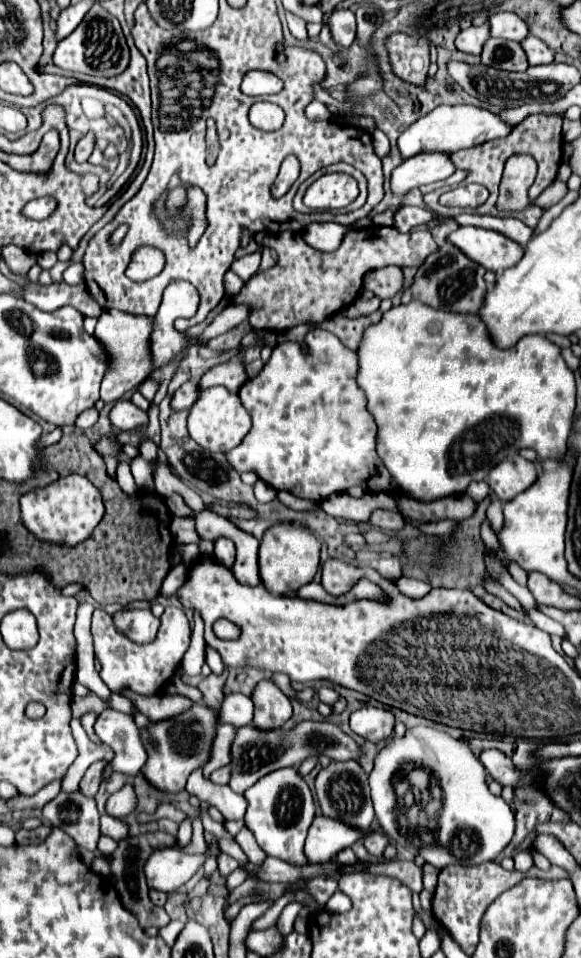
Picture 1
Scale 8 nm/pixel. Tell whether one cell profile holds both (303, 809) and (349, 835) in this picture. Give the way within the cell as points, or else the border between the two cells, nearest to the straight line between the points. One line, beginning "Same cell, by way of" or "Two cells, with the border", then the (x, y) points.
Two cells, with the border (308, 863), (303, 852), (304, 843), (310, 825), (312, 824), (312, 821), (314, 821), (315, 816), (318, 815)

